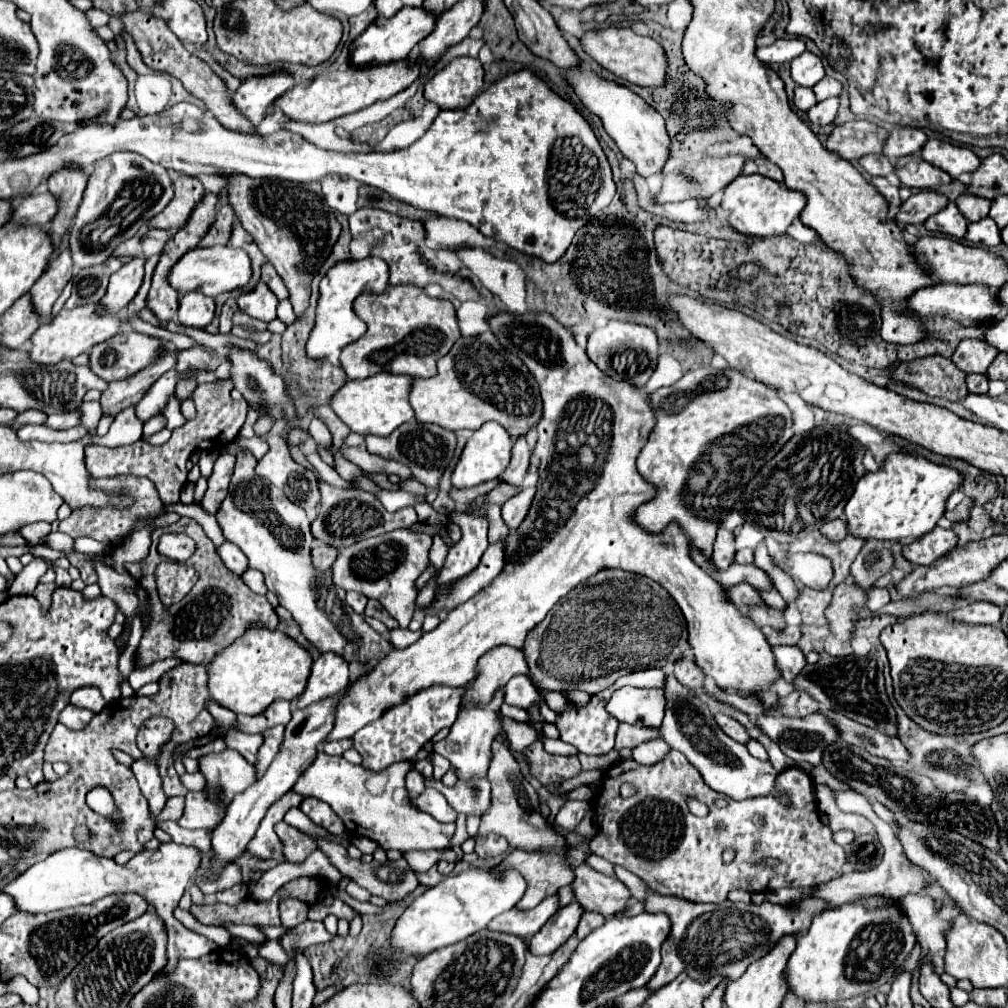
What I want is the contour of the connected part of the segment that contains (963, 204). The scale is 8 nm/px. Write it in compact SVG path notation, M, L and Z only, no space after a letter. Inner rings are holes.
M970 193L958 195L956 205L958 205L958 209L962 211L962 215L968 221L980 221L980 219L984 219L988 215L988 209L990 209L990 201L988 199L982 199L982 197L970 195Z

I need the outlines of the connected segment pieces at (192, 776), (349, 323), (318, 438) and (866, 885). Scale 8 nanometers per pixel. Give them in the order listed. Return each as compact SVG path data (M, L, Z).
M186 773L182 775L182 783L186 785L188 791L202 791L204 789L204 779L200 773Z
M366 257L360 261L336 263L320 281L320 299L316 307L316 323L306 343L310 359L338 361L342 347L360 339L366 331L366 323L352 313L352 303L362 293L384 293L388 287L388 267L378 257Z
M312 417L310 427L308 427L308 433L310 433L310 435L312 435L312 439L316 441L320 457L322 457L322 459L324 459L328 465L334 465L334 461L332 461L332 453L330 453L330 445L332 445L332 433L328 431L326 423L324 423L322 419L318 419L318 417Z
M856 791L836 793L836 805L838 805L840 811L854 811L854 813L860 813L866 819L872 821L872 825L874 825L874 829L878 833L878 839L880 839L880 843L884 847L884 857L882 857L880 865L876 865L870 871L854 871L854 873L838 877L838 879L832 879L830 883L818 885L818 889L812 893L814 897L820 897L826 903L830 903L830 907L836 907L836 905L850 903L850 901L856 901L856 899L866 899L866 897L872 897L872 895L882 895L882 897L888 897L888 899L900 899L902 895L908 895L908 893L920 893L922 889L926 889L932 883L932 877L928 875L928 871L916 867L914 863L910 863L910 859L906 859L906 855L902 851L902 843L898 841L894 829L888 823L884 823L872 811L872 805L864 795L858 795Z

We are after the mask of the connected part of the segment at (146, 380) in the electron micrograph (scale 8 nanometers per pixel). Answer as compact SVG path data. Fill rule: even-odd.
M164 345L164 353L158 357L158 361L146 371L140 371L138 375L132 375L130 379L124 381L114 381L108 385L108 389L100 397L102 405L102 415L112 415L116 417L122 409L126 407L136 407L144 393L150 389L150 385L168 369L172 369L176 363L176 351L170 351Z

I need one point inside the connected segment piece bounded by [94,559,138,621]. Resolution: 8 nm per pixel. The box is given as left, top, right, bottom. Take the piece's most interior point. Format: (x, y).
(119, 587)

